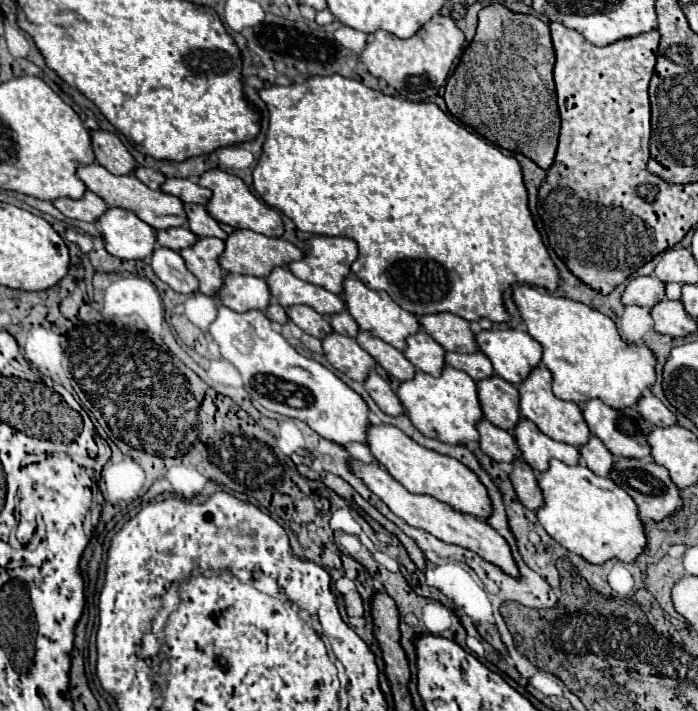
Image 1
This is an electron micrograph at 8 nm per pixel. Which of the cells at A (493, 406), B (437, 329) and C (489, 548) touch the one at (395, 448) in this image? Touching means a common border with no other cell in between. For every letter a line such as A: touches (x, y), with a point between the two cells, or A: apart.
A: apart
B: apart
C: touches (426, 493)

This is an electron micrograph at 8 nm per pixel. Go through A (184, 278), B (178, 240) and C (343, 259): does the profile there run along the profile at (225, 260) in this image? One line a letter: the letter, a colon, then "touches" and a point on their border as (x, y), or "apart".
A: apart
B: apart
C: touches (298, 259)

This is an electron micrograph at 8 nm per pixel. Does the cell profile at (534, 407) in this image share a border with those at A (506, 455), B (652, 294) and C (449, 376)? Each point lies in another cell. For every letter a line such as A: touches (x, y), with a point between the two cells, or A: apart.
A: apart
B: apart
C: apart

